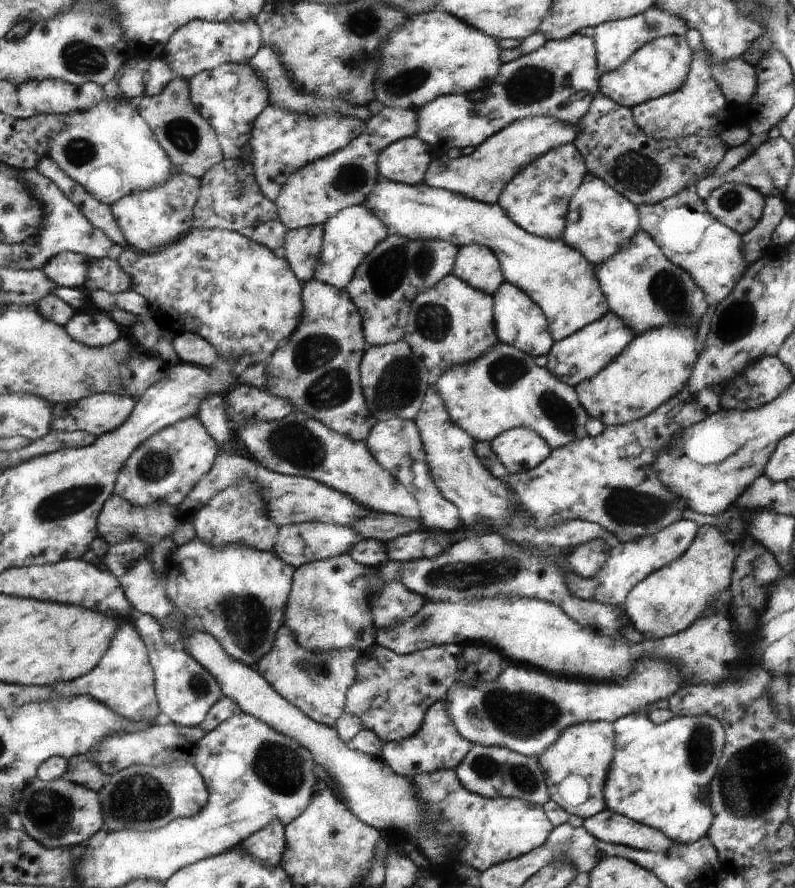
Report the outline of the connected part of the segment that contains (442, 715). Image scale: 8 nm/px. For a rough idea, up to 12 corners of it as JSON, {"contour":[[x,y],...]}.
{"contour":[[443,699],[406,740],[385,743],[380,759],[412,780],[456,770],[474,744]]}

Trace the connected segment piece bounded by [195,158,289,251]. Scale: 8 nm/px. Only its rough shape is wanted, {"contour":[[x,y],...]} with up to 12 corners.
{"contour":[[224,160],[203,178],[195,228],[225,228],[273,251],[289,232],[255,166]]}

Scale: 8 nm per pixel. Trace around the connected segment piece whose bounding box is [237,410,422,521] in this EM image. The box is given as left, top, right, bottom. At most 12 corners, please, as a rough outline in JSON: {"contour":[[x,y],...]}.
{"contour":[[294,410],[237,435],[264,468],[422,519],[365,442]]}

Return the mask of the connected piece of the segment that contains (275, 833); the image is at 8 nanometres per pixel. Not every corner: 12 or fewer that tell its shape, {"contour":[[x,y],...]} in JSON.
{"contour":[[276,822],[240,847],[264,864],[282,864],[286,828]]}

